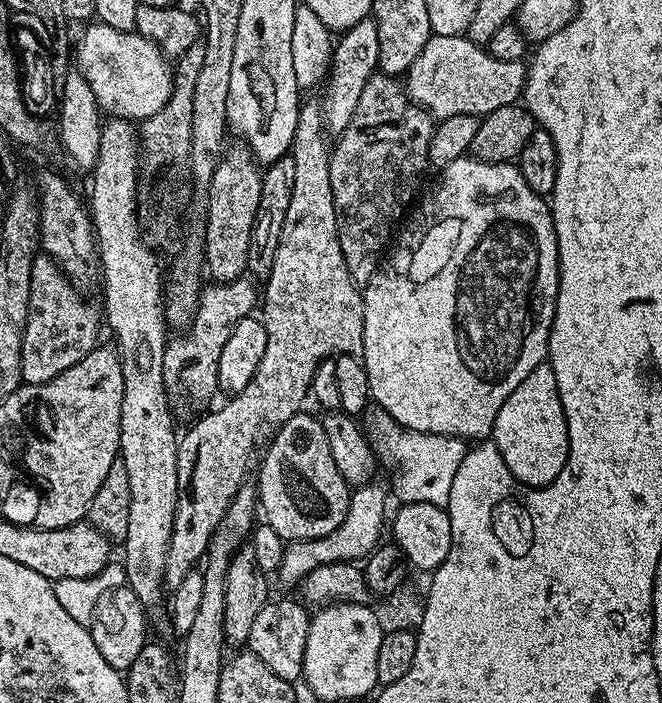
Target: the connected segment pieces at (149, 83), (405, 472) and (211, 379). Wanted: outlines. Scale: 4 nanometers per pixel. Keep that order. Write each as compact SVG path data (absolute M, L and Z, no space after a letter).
M99 22L89 23L85 28L88 29L81 34L80 41L75 41L74 44L74 64L80 75L86 78L90 90L94 90L94 98L101 113L112 118L143 122L150 119L158 110L162 110L162 106L166 106L172 93L174 68L169 57L160 51L160 47L137 31L119 32L114 30L114 26L106 26Z
M379 406L373 407L371 412L370 440L377 457L383 463L385 460L386 463L392 464L390 488L395 499L397 496L400 504L430 502L439 508L447 508L454 474L458 474L458 466L462 466L462 458L468 453L469 445L456 436L426 434L403 428Z
M237 278L225 284L209 283L200 293L200 301L196 304L196 313L192 316L192 323L183 329L182 334L169 339L164 346L164 367L172 370L176 368L176 373L171 373L170 380L176 384L181 384L190 395L196 400L208 400L218 392L218 358L222 358L222 350L226 342L230 339L230 334L234 326L242 318L253 315L258 308L258 288L251 284L253 281L248 278Z

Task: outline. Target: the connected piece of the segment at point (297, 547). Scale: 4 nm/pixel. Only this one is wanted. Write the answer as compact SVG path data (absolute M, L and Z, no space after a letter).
M369 482L359 485L348 497L348 513L344 519L344 524L338 526L338 530L334 530L330 534L326 534L317 540L289 540L285 543L284 553L282 554L282 566L278 573L278 579L284 584L299 585L300 580L308 572L314 570L315 567L328 564L332 561L360 562L369 557L381 543L380 535L386 532L386 513L388 508L388 496L390 500L390 492L387 487L384 488L377 482Z

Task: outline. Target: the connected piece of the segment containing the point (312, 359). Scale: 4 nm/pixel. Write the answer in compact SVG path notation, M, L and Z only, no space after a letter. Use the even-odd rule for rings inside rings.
M308 97L301 103L299 114L298 114L298 125L295 127L295 134L294 138L292 139L292 146L290 149L290 155L294 158L294 187L293 187L293 193L290 196L290 203L289 203L289 209L286 210L286 221L283 222L282 226L282 237L279 238L279 244L278 244L278 251L274 256L274 264L271 267L271 272L268 275L268 277L265 277L264 284L266 284L265 288L262 288L262 301L260 304L260 319L263 322L263 328L266 330L267 338L266 338L266 349L265 352L262 354L262 362L258 362L258 370L254 370L254 378L250 378L250 382L246 382L246 390L242 390L241 392L235 393L231 398L225 399L228 400L225 402L224 405L221 406L221 408L216 408L213 410L213 412L208 412L205 414L204 417L201 418L200 421L197 422L196 425L193 426L192 429L189 430L188 433L181 435L179 437L177 446L176 446L176 453L178 454L178 502L176 503L176 509L174 510L174 526L172 527L172 533L170 534L170 550L166 554L166 570L164 571L164 582L165 585L168 586L175 586L178 585L180 582L183 580L183 576L186 574L190 574L191 572L194 571L194 569L201 563L202 557L207 553L208 551L208 544L211 543L212 537L216 533L216 528L219 526L223 516L227 512L227 508L231 504L231 500L235 498L236 493L240 490L240 488L245 485L246 478L244 478L244 475L247 474L248 472L248 463L251 462L252 460L252 451L255 450L256 448L256 443L259 442L260 440L260 435L263 434L264 432L264 424L272 424L271 426L279 426L281 424L285 424L292 416L297 415L301 411L300 408L300 403L303 402L304 396L306 400L306 393L311 389L312 387L312 379L314 378L314 370L319 366L323 360L327 360L329 358L335 357L337 355L351 355L351 356L359 356L361 357L364 353L364 340L365 340L365 304L364 304L364 298L363 298L363 293L361 292L361 289L359 288L359 285L357 285L355 282L353 282L352 275L349 272L349 267L346 266L346 260L345 260L345 255L342 254L341 250L341 243L338 242L338 234L337 234L337 216L336 216L336 207L333 205L333 190L332 187L330 186L330 170L329 170L329 162L331 160L331 149L330 149L330 144L327 144L326 138L328 138L326 129L324 126L324 115L323 115L323 105L321 104L321 101L316 97L308 99Z

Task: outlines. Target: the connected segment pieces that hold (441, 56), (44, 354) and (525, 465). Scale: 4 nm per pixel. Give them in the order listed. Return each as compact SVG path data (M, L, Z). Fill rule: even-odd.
M433 35L406 74L406 91L412 103L437 121L454 114L483 118L498 110L498 106L517 103L523 97L525 81L524 60L496 58L485 45L476 44L467 35Z
M37 254L30 274L30 306L22 338L20 375L25 384L45 384L62 370L70 370L97 347L102 332L102 316L69 282L49 256Z
M543 364L537 367L518 384L518 389L514 390L509 398L506 398L506 402L502 404L502 409L498 410L490 438L496 449L502 454L507 469L517 481L527 484L530 488L544 488L546 485L552 484L554 478L565 468L569 450L569 436L568 424L561 410L556 376L551 365Z

